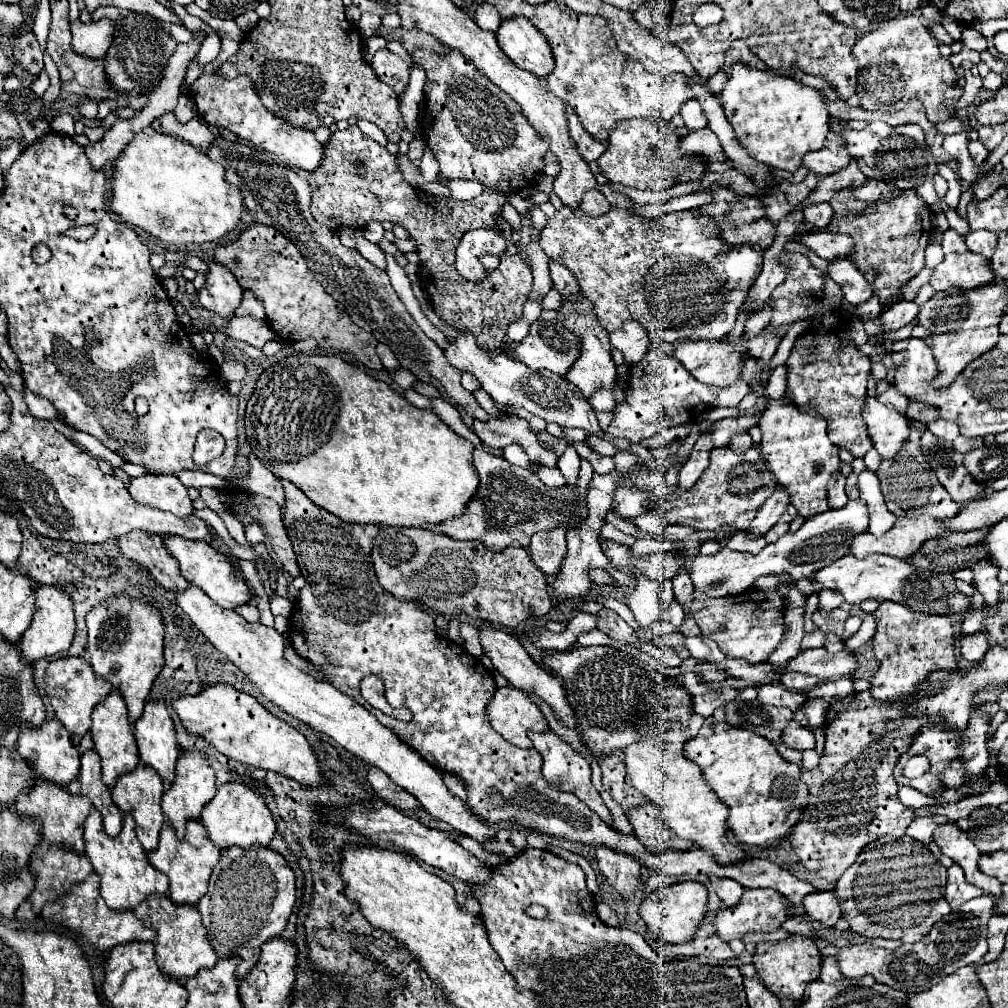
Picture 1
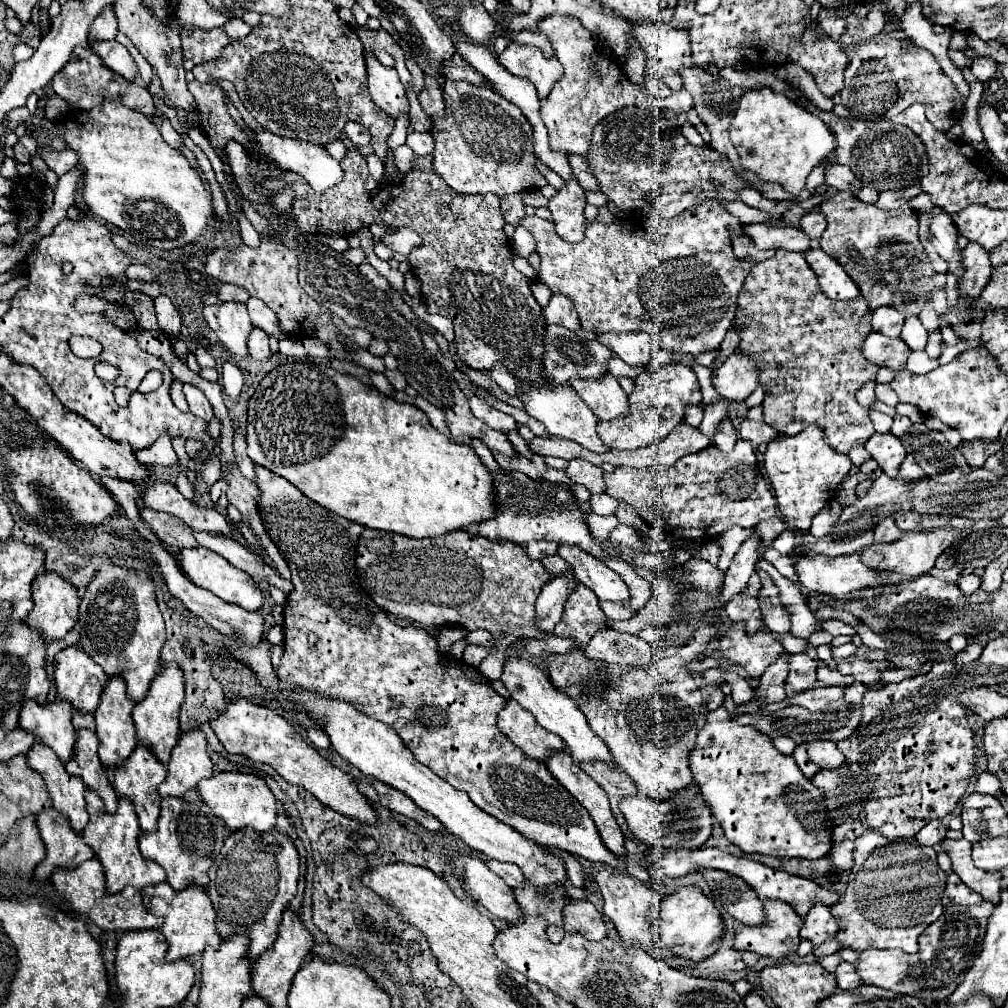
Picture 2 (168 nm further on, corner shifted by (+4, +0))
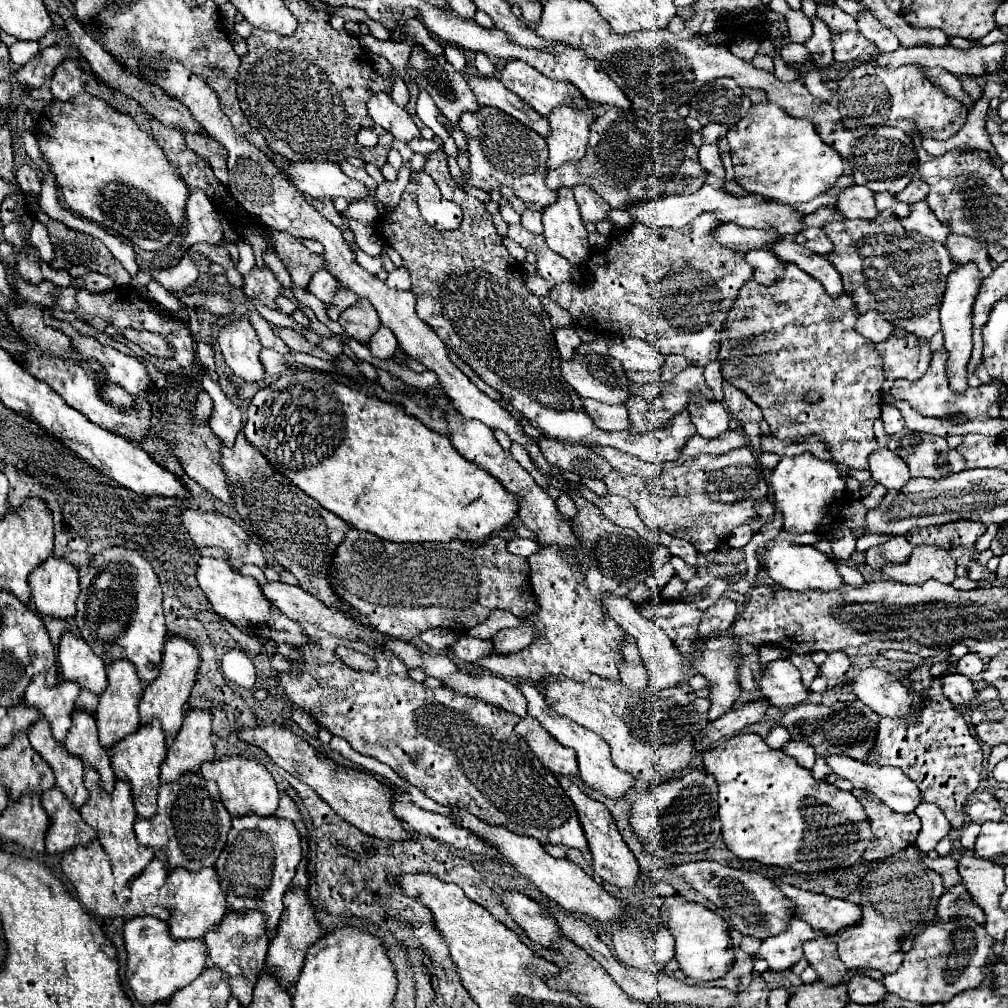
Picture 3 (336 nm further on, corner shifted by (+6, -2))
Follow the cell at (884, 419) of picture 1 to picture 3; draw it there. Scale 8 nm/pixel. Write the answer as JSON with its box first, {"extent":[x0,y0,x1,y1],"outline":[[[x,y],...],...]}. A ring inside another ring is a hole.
{"extent":[869,448,909,490],"outline":[[[879,448],[869,456],[871,478],[887,490],[901,490],[909,482],[909,468],[889,448]]]}

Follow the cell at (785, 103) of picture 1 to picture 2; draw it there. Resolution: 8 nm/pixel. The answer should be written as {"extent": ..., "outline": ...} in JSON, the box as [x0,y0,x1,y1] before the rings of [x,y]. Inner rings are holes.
{"extent":[729,88,835,196],"outline":[[[771,88],[747,90],[739,98],[729,132],[731,142],[739,152],[741,166],[759,174],[765,182],[781,184],[793,196],[805,188],[809,172],[821,158],[827,158],[835,150],[833,134],[815,114],[789,100],[785,94],[775,94]]]}

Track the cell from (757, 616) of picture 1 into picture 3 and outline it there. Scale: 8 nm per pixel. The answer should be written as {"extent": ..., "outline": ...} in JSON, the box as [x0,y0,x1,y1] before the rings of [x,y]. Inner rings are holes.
{"extent":[759,660,809,708],"outline":[[[775,660],[759,678],[759,688],[767,702],[777,708],[791,708],[807,700],[809,690],[801,684],[799,670],[791,660]]]}

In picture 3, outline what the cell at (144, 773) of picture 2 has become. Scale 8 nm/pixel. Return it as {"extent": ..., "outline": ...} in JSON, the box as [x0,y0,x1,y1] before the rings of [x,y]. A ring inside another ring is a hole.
{"extent":[109,724,167,818],"outline":[[[141,724],[137,728],[137,732],[123,738],[119,744],[115,744],[115,748],[109,748],[111,766],[115,770],[115,776],[121,780],[129,780],[133,786],[133,800],[135,800],[137,816],[143,816],[143,818],[155,816],[157,790],[161,786],[159,766],[165,760],[165,752],[167,752],[167,740],[165,740],[163,728],[159,728],[159,724]]]}

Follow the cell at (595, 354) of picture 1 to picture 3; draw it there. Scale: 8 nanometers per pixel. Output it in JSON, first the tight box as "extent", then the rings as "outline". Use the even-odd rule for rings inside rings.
{"extent":[583,400,629,432],"outline":[[[583,400],[585,412],[595,420],[595,424],[601,430],[607,432],[621,432],[621,430],[629,430],[629,414],[625,406],[609,406],[609,404],[601,404],[595,400]]]}

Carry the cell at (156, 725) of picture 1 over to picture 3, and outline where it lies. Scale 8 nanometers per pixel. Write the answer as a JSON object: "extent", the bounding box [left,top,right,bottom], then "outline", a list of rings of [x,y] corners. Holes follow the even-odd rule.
{"extent":[139,634,201,738],"outline":[[[169,634],[165,648],[163,648],[163,662],[161,662],[161,672],[159,676],[145,688],[143,698],[139,702],[139,714],[141,714],[141,722],[149,722],[153,718],[157,718],[163,724],[163,730],[167,734],[167,738],[175,738],[175,734],[181,728],[183,722],[183,706],[189,700],[191,688],[195,684],[197,678],[197,670],[199,670],[199,662],[201,656],[197,654],[197,648],[193,644],[193,640],[181,636],[181,634]]]}

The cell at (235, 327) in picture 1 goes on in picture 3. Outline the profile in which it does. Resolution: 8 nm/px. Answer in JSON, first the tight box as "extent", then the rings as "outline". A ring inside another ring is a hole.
{"extent":[261,348,289,376],"outline":[[[263,348],[263,352],[261,352],[261,362],[269,376],[279,376],[289,368],[289,362],[283,354],[279,354],[275,350],[267,350],[267,348]]]}

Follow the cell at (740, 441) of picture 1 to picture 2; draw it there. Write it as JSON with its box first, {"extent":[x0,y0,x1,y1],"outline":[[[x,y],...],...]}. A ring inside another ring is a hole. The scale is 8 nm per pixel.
{"extent":[713,418,739,452],"outline":[[[725,418],[723,422],[721,422],[721,426],[717,428],[717,434],[715,434],[715,438],[713,438],[713,444],[721,450],[721,452],[731,452],[733,448],[735,448],[735,444],[737,444],[737,440],[739,440],[739,436],[737,436],[737,430],[733,428],[733,424]]]}

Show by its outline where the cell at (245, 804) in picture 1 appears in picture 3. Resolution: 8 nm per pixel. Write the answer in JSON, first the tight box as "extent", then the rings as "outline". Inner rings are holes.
{"extent":[201,756,279,816],"outline":[[[223,756],[219,760],[201,764],[201,774],[209,780],[215,780],[223,798],[223,804],[227,806],[231,816],[243,816],[247,812],[255,812],[259,816],[271,816],[277,810],[277,802],[279,802],[279,794],[277,794],[277,786],[273,776],[269,774],[269,770],[259,764],[257,760],[251,758],[243,758],[243,756]]]}

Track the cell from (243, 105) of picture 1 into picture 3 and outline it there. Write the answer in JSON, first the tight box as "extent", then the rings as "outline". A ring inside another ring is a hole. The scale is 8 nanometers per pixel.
{"extent":[289,162,369,202],"outline":[[[295,162],[289,164],[289,172],[295,186],[317,200],[345,198],[347,202],[357,202],[369,196],[363,182],[349,178],[333,162]]]}

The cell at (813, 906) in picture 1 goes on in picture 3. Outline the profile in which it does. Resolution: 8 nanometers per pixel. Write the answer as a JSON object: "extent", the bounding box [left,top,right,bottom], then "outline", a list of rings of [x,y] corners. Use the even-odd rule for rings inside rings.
{"extent":[803,934,847,986],"outline":[[[821,934],[819,938],[807,942],[803,946],[803,950],[805,950],[805,958],[815,968],[819,982],[823,982],[827,986],[847,984],[847,980],[843,980],[843,976],[847,974],[847,968],[835,952],[833,938]]]}

